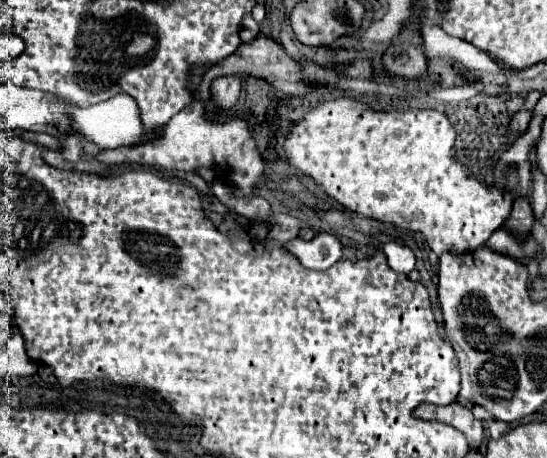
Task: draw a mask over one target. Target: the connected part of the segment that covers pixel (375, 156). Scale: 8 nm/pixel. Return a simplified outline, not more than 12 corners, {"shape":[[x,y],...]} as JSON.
{"shape":[[337,98],[285,154],[347,210],[483,246],[513,198],[437,110]]}

